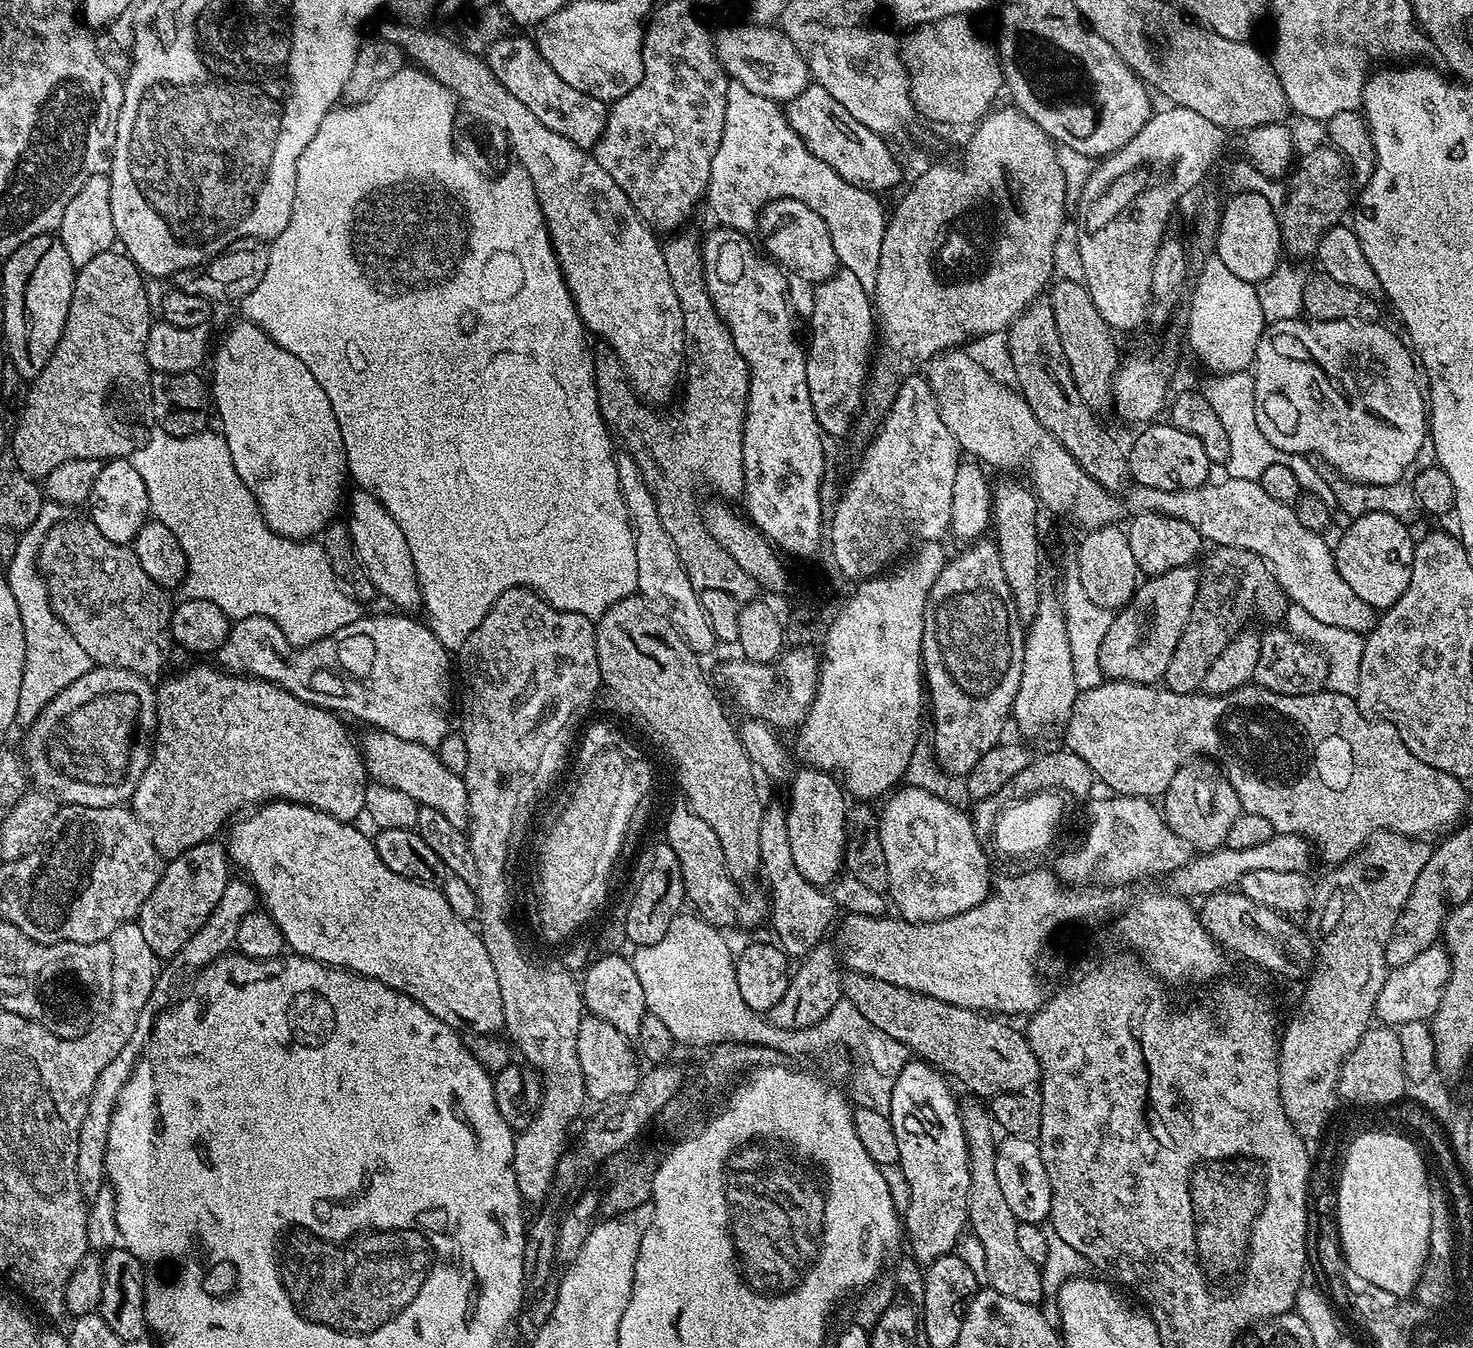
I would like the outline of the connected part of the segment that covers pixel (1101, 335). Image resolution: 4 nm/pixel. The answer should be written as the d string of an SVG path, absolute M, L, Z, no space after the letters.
M1079 279L1058 280L1051 285L1046 299L1054 310L1058 338L1062 338L1062 350L1066 350L1078 394L1082 394L1094 410L1107 409L1112 395L1112 379L1122 363L1122 352L1116 349L1116 340L1112 337L1115 336L1114 329L1104 321L1102 314L1098 314L1098 306L1094 306L1088 289Z

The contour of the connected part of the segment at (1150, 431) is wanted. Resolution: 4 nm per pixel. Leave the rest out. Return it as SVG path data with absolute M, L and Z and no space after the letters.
M1152 422L1143 429L1144 432L1132 441L1130 450L1130 470L1132 480L1140 488L1157 488L1158 490L1190 490L1201 488L1209 483L1208 468L1210 462L1206 458L1206 450L1202 450L1202 442L1194 438L1194 434L1186 434L1186 430L1178 430L1171 422Z

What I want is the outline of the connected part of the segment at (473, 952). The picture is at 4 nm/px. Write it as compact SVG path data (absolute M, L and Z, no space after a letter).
M269 802L263 806L257 807L256 812L253 816L248 816L245 820L237 819L235 823L231 825L232 833L229 834L228 840L226 839L226 851L230 857L231 863L236 864L241 868L242 871L248 872L247 879L253 889L258 893L259 899L262 901L263 907L266 909L269 916L271 916L272 921L280 927L282 934L284 935L284 943L295 955L304 956L307 960L316 960L320 964L326 964L329 968L345 968L348 972L354 972L358 976L369 976L372 980L377 980L382 982L386 986L391 988L397 988L399 992L405 992L410 998L414 998L420 1003L426 1010L430 1010L430 1014L434 1014L442 1022L451 1024L453 1028L460 1030L463 1029L463 1024L465 1024L465 1029L471 1030L473 1032L490 1032L493 1034L499 1033L501 1029L504 1028L504 1018L503 1018L503 1006L502 1006L502 995L498 988L497 975L494 972L493 963L490 962L490 957L486 952L486 948L483 945L483 938L481 933L477 931L475 927L471 928L473 925L467 920L463 920L458 914L454 914L454 910L450 910L450 902L446 902L443 891L439 887L430 884L420 884L416 880L407 880L402 878L398 874L394 874L394 870L390 870L390 866L386 866L386 862L382 862L382 858L378 858L378 850L376 849L375 843L367 836L364 832L359 832L355 827L357 826L352 822L345 822L343 820L336 820L330 814L325 812L319 812L316 808L309 808L307 804L294 804L291 802Z

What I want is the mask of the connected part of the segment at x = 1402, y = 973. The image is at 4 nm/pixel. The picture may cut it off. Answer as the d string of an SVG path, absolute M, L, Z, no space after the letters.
M1439 943L1431 944L1418 958L1389 971L1386 982L1376 999L1375 1019L1384 1026L1399 1026L1406 1022L1431 1021L1438 1010L1444 987L1448 982L1450 955Z

